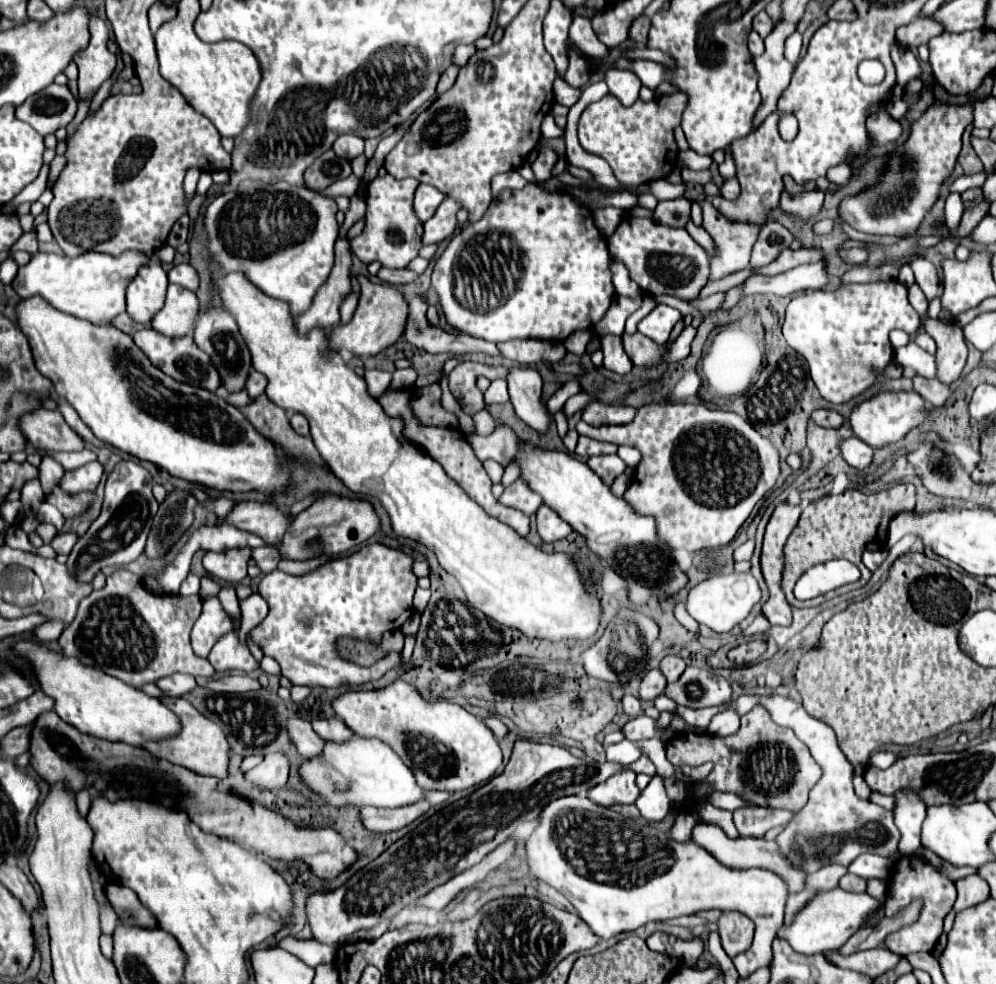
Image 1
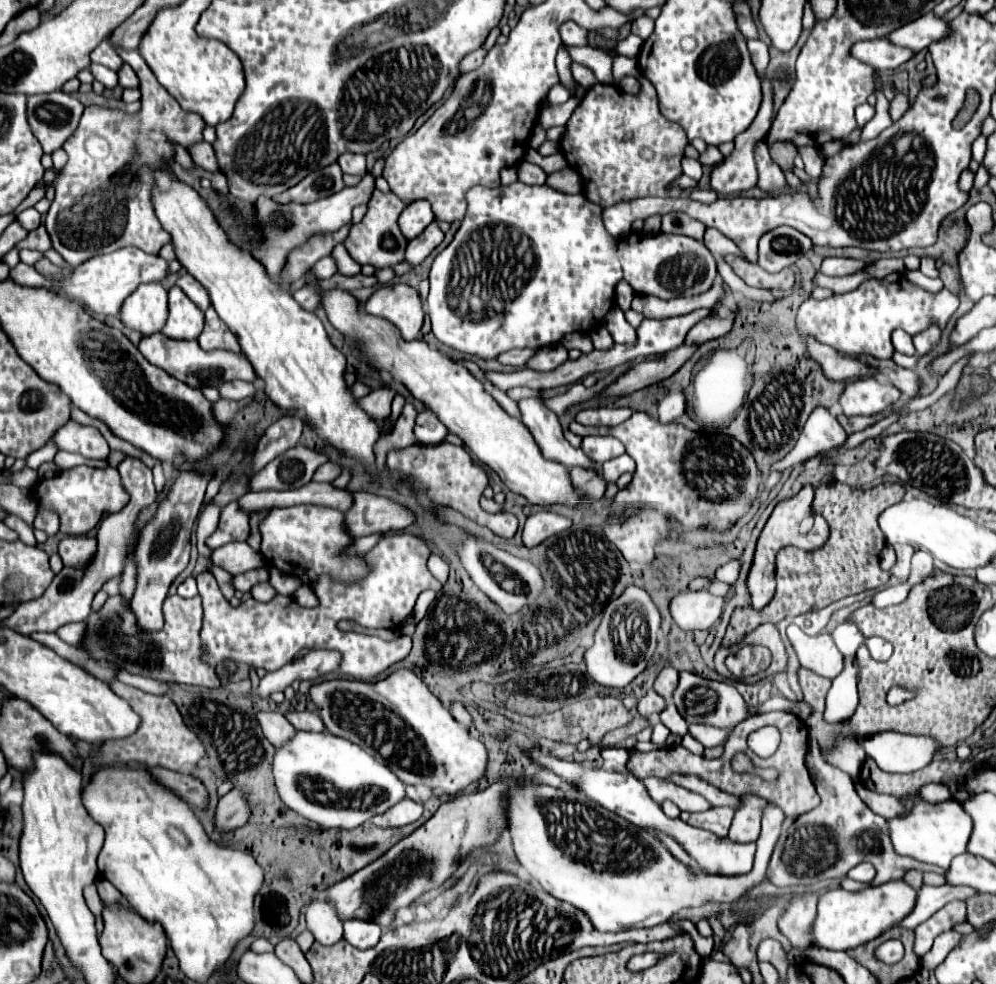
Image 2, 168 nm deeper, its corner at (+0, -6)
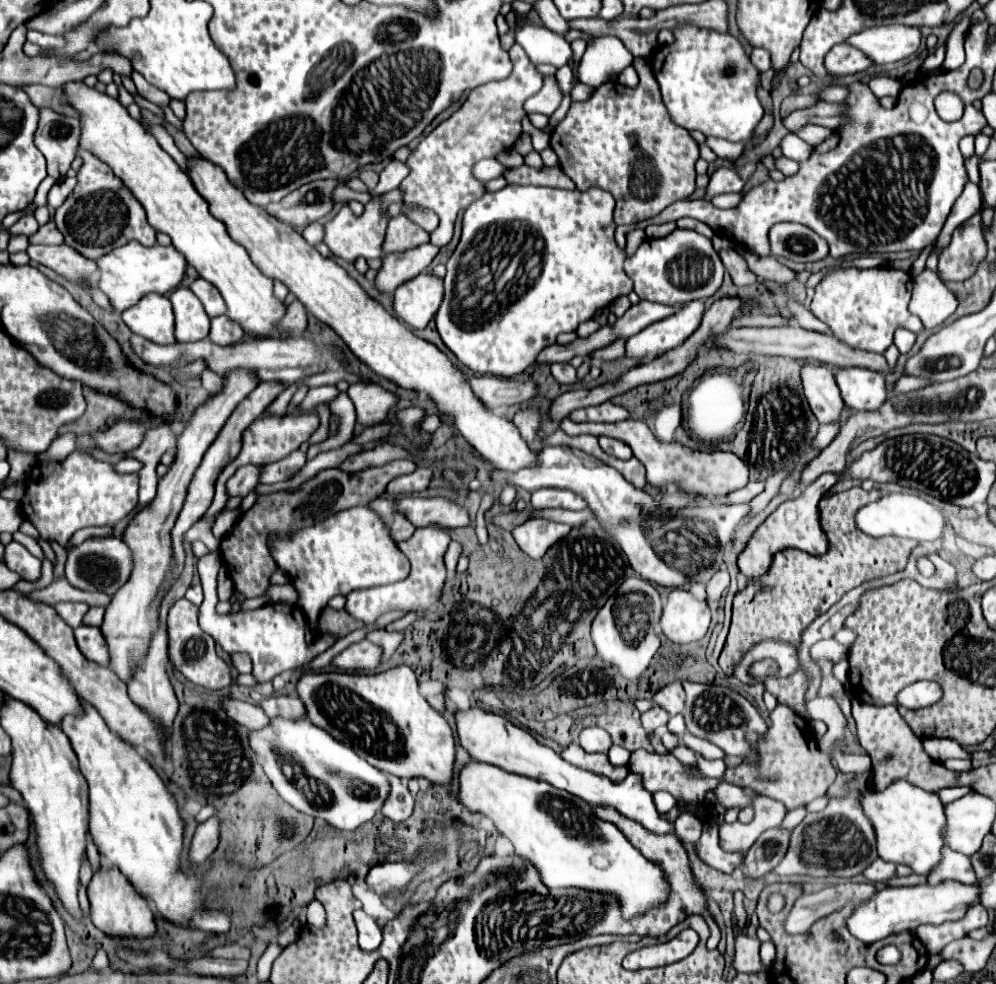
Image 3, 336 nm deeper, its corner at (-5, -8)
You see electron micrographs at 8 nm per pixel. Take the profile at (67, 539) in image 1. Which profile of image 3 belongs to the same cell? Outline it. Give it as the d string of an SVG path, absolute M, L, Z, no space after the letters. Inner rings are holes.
M90 537L82 545L68 551L66 559L66 579L70 585L84 591L102 591L114 595L130 577L132 553L126 543L116 537Z

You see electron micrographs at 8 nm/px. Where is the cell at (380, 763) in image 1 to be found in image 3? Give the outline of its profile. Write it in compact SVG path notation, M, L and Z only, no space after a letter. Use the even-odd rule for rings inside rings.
M272 719L268 727L250 733L250 745L258 755L264 757L264 771L270 777L278 795L294 809L312 817L320 817L334 829L342 829L342 831L358 829L360 825L372 821L372 817L382 809L384 801L388 799L388 791L390 791L388 773L366 763L366 759L356 755L352 747L336 741L324 729L314 727L308 719L300 719L300 721Z

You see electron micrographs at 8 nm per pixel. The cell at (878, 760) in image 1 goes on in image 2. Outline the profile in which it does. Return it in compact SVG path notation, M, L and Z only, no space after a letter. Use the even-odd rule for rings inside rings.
M883 731L861 741L865 753L889 773L913 773L931 763L939 751L939 741L927 735L903 735Z

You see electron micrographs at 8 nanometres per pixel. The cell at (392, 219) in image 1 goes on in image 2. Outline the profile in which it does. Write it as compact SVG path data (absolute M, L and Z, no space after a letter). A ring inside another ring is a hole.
M379 189L373 193L369 205L367 205L367 213L363 217L361 223L351 225L347 239L343 241L345 249L349 251L349 255L359 263L359 265L373 265L373 267L389 267L395 263L403 261L403 253L407 247L407 239L403 237L403 233L399 231L397 225L397 217L399 213L405 209L405 203L399 201L399 197L395 197L393 193L381 193Z

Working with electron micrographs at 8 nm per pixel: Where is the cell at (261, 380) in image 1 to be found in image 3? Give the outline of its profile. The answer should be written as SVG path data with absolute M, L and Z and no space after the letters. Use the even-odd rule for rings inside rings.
M202 371L202 387L212 391L212 393L218 393L224 385L224 379L222 375L216 375L214 371Z

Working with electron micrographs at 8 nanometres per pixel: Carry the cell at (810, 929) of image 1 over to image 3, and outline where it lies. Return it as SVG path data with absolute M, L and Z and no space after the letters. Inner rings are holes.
M944 881L940 885L914 885L914 887L886 887L882 891L876 891L866 903L858 905L852 915L846 919L846 927L858 941L870 945L874 941L880 941L888 935L896 935L902 931L914 933L918 925L924 923L946 923L954 919L962 919L964 913L972 903L978 901L980 885L962 885Z

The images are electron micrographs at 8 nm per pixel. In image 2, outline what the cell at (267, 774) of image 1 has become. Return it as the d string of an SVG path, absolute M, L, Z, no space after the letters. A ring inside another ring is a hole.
M231 789L225 797L219 799L215 807L215 831L229 833L237 827L243 827L247 823L247 817L251 815L251 809L247 809L247 801L243 801L243 793L235 793Z

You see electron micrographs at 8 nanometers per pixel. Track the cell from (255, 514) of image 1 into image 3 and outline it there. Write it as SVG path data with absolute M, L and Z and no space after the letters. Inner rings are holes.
M350 507L330 519L322 519L312 527L296 529L292 533L270 535L270 553L280 569L284 569L290 581L296 585L308 626L306 641L314 640L320 611L334 595L348 595L356 589L368 589L388 585L404 579L410 573L410 563L388 535L388 527L368 507Z

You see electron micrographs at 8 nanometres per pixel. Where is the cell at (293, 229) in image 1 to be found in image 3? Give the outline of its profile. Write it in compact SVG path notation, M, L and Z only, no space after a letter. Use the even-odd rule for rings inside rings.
M392 161L392 163L386 165L384 171L380 173L380 181L378 181L378 185L376 185L374 189L370 189L368 193L370 193L372 197L384 195L384 193L396 189L396 187L400 185L400 181L402 181L406 175L408 175L408 167L406 167L404 163L400 163L400 161Z

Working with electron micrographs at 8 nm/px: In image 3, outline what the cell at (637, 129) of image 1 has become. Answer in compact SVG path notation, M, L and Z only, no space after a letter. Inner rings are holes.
M644 57L635 58L633 66L639 75L638 87L630 89L616 81L606 81L604 85L594 89L588 101L572 103L566 119L552 131L550 137L550 147L556 151L562 171L576 183L576 189L588 191L590 187L600 187L612 193L616 201L616 225L630 225L650 219L670 203L688 199L696 189L694 163L698 159L698 143L686 129L670 121L648 61Z

